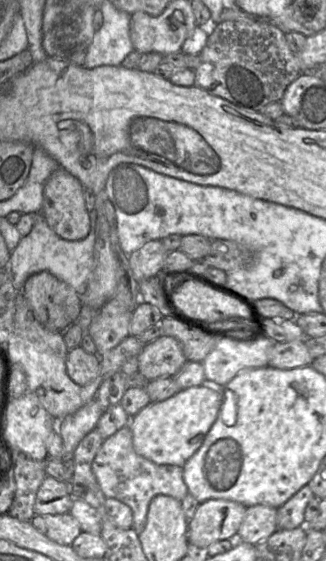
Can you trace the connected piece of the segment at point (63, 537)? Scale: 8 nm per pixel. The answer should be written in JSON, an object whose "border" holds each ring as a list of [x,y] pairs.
{"border":[[[69,513],[35,515],[32,525],[49,539],[71,545],[82,532],[79,522]]]}

